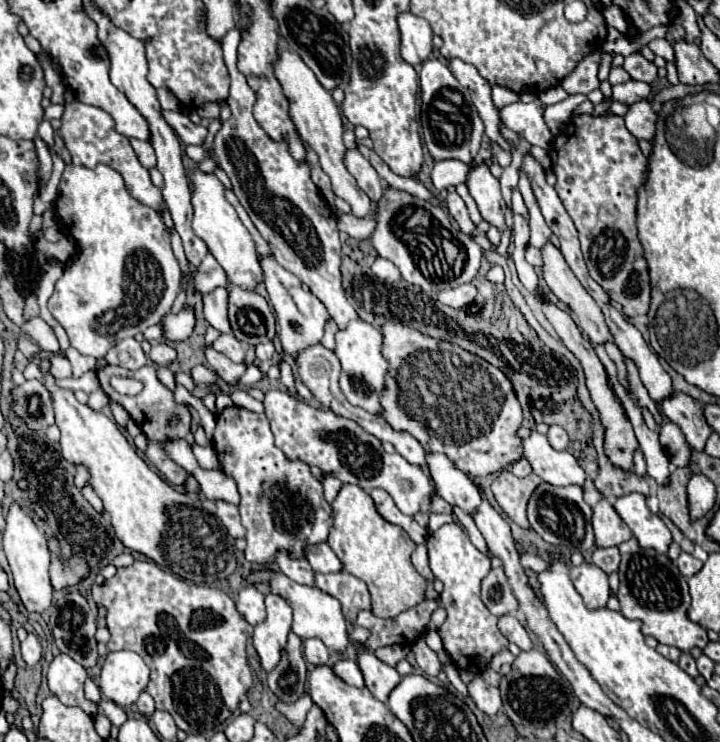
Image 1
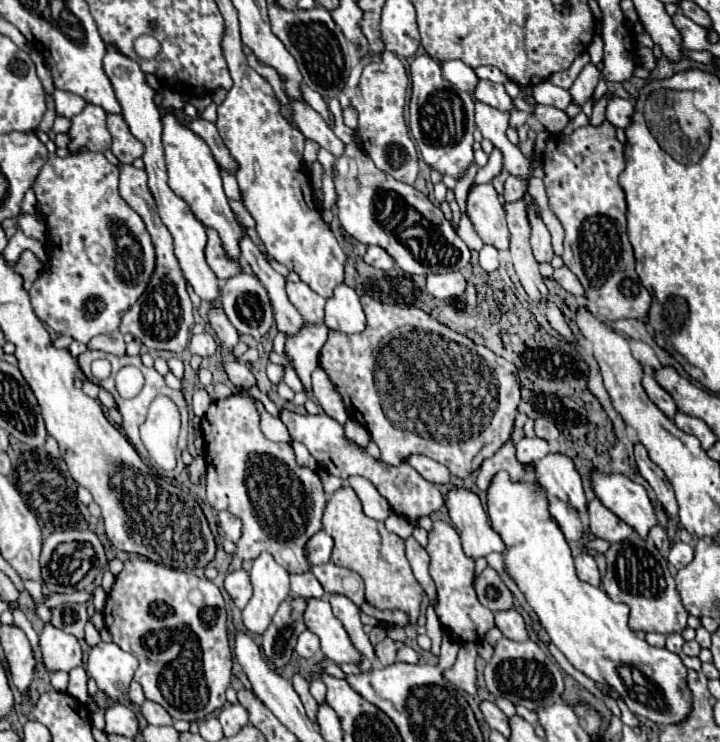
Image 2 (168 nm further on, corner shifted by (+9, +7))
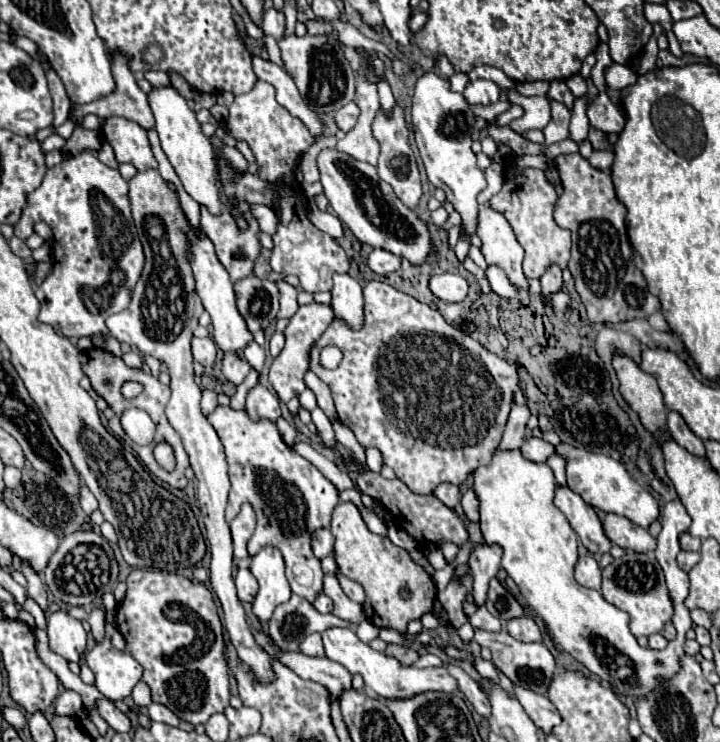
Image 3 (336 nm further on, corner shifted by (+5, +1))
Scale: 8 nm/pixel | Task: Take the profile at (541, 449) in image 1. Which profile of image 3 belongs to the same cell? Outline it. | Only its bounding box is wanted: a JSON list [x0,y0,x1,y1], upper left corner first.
[555,485,613,553]

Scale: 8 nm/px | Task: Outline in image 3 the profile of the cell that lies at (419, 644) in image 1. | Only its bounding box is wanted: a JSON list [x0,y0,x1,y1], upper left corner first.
[331,503,437,635]

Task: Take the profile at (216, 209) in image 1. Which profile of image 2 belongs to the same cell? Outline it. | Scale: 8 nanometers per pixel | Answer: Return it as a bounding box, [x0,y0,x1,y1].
[161,113,245,263]

